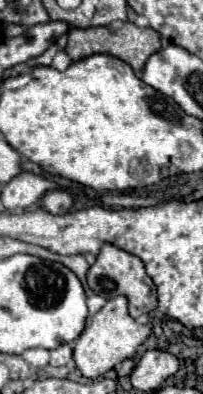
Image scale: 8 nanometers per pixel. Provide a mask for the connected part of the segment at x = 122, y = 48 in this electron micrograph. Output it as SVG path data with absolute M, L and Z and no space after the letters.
M126 21L126 23L120 23L120 25L110 25L110 27L94 27L94 29L70 29L68 31L68 45L66 45L66 53L70 55L72 61L78 61L78 59L84 59L88 55L94 55L94 53L108 53L108 55L114 55L122 61L126 61L136 73L142 71L146 59L156 53L160 49L160 37L154 29L146 27L146 29L140 29L136 27L134 23Z

